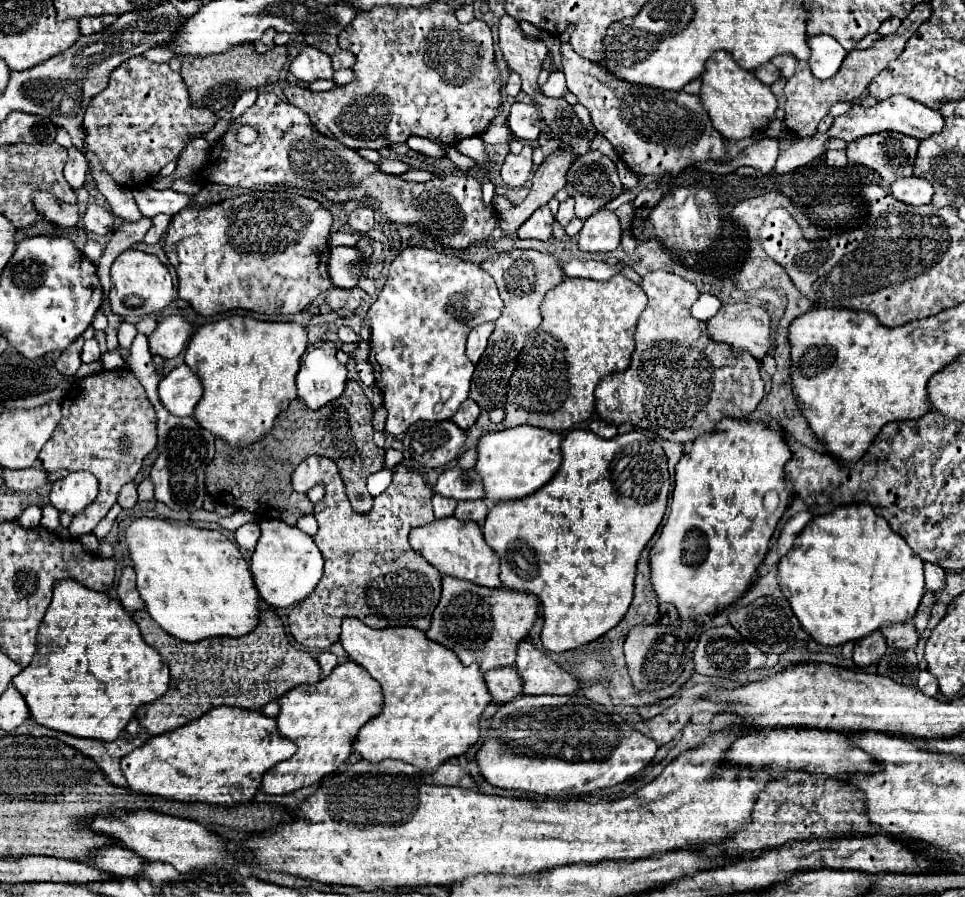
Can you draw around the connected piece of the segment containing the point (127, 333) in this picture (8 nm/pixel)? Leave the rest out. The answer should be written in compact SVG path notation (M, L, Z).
M121 322L121 326L119 326L119 346L129 350L131 344L133 344L133 340L135 340L135 336L137 336L135 326L129 324L129 322Z

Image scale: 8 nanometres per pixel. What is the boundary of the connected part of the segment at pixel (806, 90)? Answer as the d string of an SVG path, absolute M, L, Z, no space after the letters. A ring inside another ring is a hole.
M923 2L923 4L917 4L917 8L911 10L911 14L903 20L903 24L899 26L899 30L895 34L889 34L889 36L883 36L881 40L877 40L869 50L853 50L845 56L839 72L829 78L829 80L815 80L811 74L809 74L809 64L807 62L799 62L797 68L795 68L795 74L791 78L787 78L787 84L785 84L785 126L795 132L797 136L813 136L817 132L817 126L821 122L821 118L825 114L829 114L829 108L835 104L835 102L849 102L853 98L859 98L865 88L871 84L871 80L891 62L895 60L907 40L913 36L913 32L925 22L929 20L931 16L931 4Z

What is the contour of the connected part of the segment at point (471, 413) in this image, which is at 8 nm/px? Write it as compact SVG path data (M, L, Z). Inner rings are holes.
M467 398L463 404L461 404L461 408L457 410L457 414L453 416L453 422L459 426L459 428L463 428L463 430L469 430L473 424L475 424L475 420L477 420L477 416L479 416L479 406L471 400L471 398Z

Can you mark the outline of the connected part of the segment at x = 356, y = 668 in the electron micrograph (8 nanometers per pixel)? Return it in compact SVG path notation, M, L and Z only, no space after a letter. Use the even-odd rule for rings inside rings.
M355 662L339 664L327 678L315 686L301 686L279 698L281 712L275 718L283 736L297 744L297 752L273 766L263 776L263 792L289 794L299 788L317 784L323 776L333 774L353 752L353 740L375 716L383 710L381 686Z

